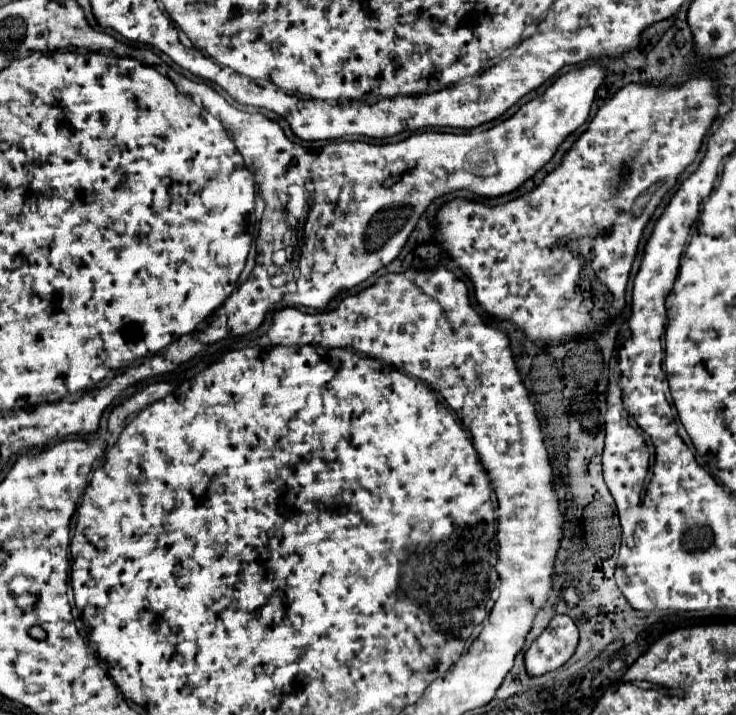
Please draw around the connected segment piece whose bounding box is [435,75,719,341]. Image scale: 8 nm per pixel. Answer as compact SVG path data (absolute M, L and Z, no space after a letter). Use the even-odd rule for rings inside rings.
M711 75L695 77L695 79L687 81L685 85L677 87L677 89L663 89L661 85L659 87L657 85L627 85L599 109L599 113L591 121L589 129L575 141L571 151L567 151L561 167L557 167L553 173L549 173L537 189L533 189L525 197L513 199L513 201L497 205L497 207L485 207L485 205L475 203L475 201L455 199L439 211L439 215L437 215L437 237L435 239L453 257L453 261L463 271L467 271L467 275L469 275L469 279L473 281L473 287L475 287L475 299L481 303L481 307L489 315L493 315L501 321L513 321L519 329L523 329L523 333L529 339L533 339L533 341L537 341L537 339L553 341L553 339L561 339L565 335L593 333L599 327L589 327L589 325L597 325L597 323L607 321L625 301L623 299L625 297L625 287L627 287L627 281L629 281L629 271L631 271L631 263L633 263L635 253L637 253L641 233L643 233L649 217L653 215L655 207L661 203L663 195L677 183L677 177L681 175L681 171L695 159L703 137L705 137L707 129L711 127L717 111L719 111L717 79L713 79ZM595 283L599 283L603 289L607 289L611 293L611 301L605 301L595 291L595 287L593 287Z

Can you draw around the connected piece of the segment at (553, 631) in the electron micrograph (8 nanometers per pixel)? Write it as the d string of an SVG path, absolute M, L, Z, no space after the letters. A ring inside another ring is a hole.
M557 615L549 627L525 651L525 669L531 677L545 675L565 665L579 643L579 631L571 617Z

